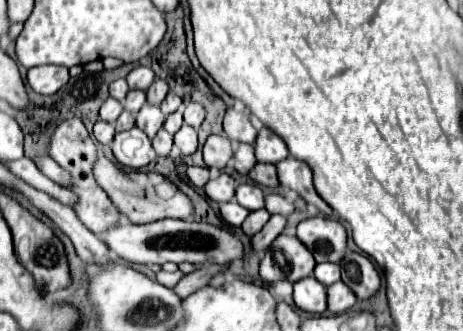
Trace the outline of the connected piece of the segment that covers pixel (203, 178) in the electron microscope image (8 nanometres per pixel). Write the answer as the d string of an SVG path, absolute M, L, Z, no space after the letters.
M188 167L188 169L186 169L186 175L188 175L188 179L190 179L196 187L204 187L204 185L208 183L208 179L210 179L208 167Z

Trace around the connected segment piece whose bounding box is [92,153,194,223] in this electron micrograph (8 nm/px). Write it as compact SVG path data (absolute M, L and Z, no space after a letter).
M98 153L94 163L94 177L98 185L108 193L112 203L118 207L122 215L126 215L132 223L152 223L160 219L194 219L194 205L188 195L184 195L170 179L160 173L142 173L142 171L122 171L104 153Z

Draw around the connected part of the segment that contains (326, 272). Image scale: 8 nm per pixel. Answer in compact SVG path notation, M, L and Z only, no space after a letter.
M318 263L314 275L322 285L328 287L328 285L340 281L340 265L336 265L336 263Z

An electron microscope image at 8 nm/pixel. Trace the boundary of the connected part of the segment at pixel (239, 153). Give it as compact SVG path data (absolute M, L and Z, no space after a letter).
M240 143L238 149L234 151L234 169L242 175L248 175L248 171L254 167L256 157L254 157L254 147Z

